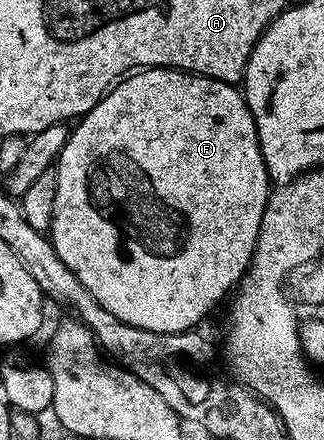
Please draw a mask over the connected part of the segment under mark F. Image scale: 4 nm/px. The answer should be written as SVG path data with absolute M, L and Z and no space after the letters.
M149 67L133 72L113 85L92 110L79 118L77 125L80 126L69 132L66 147L62 147L54 166L56 195L50 240L62 263L66 263L66 267L70 267L74 275L78 275L82 287L86 287L86 291L90 291L90 295L94 295L94 299L98 299L98 303L102 303L102 307L110 311L110 315L118 315L122 323L159 333L186 333L195 330L199 326L196 324L228 292L231 294L248 272L252 256L256 253L262 215L270 196L270 182L266 163L262 159L254 115L250 115L250 107L244 101L243 92L235 85L228 85L213 77L201 77L199 73Z

